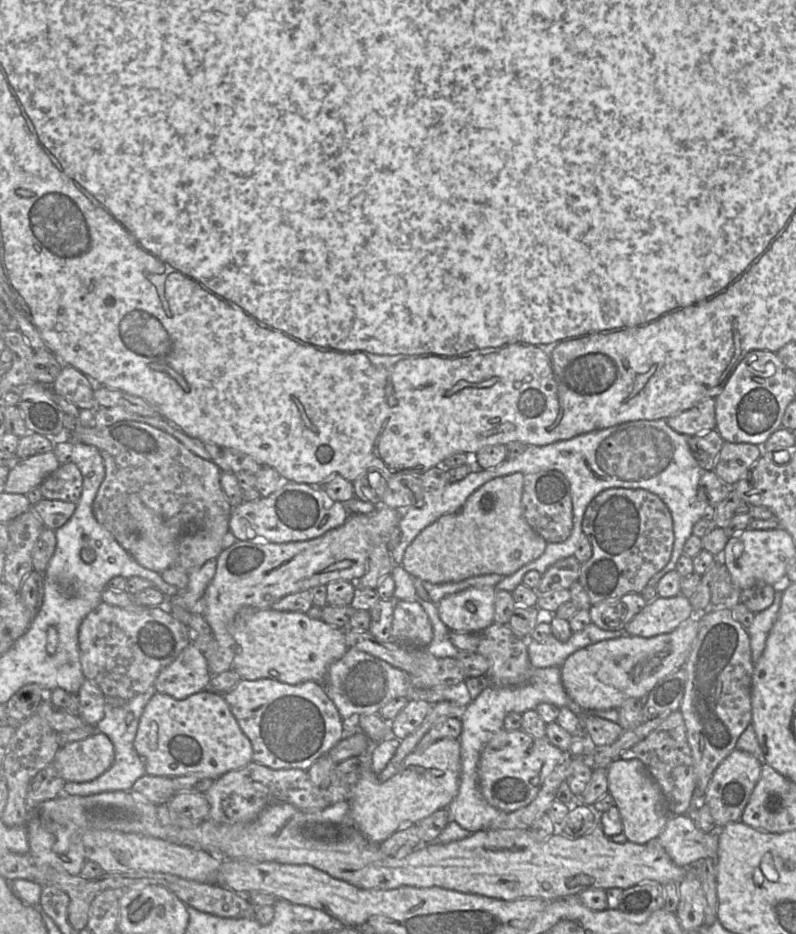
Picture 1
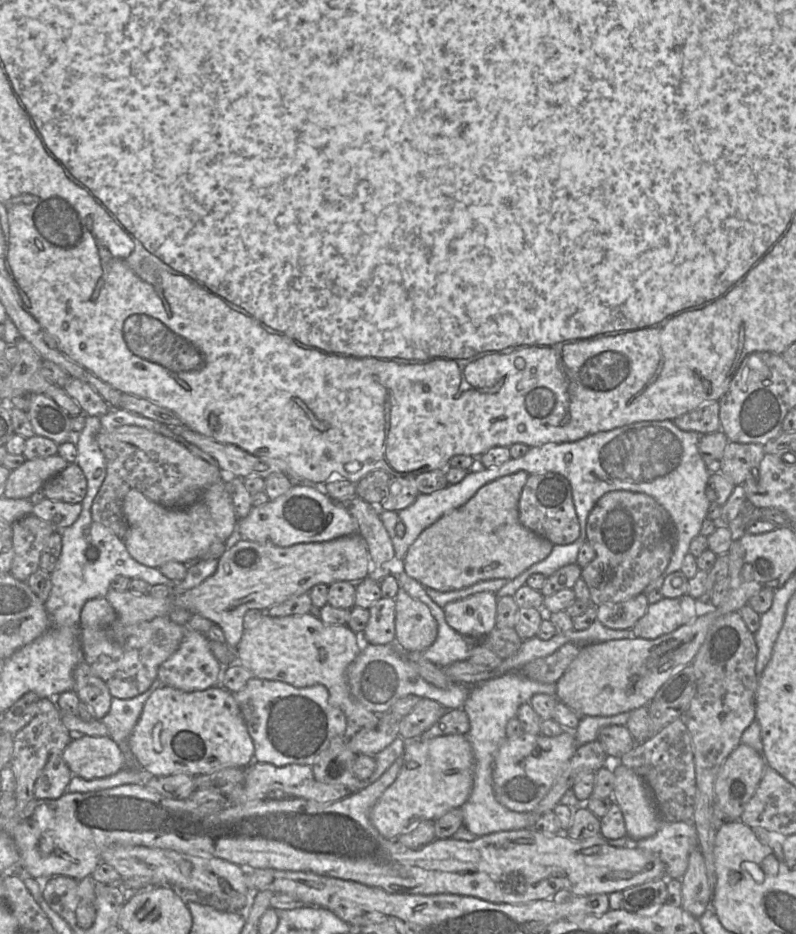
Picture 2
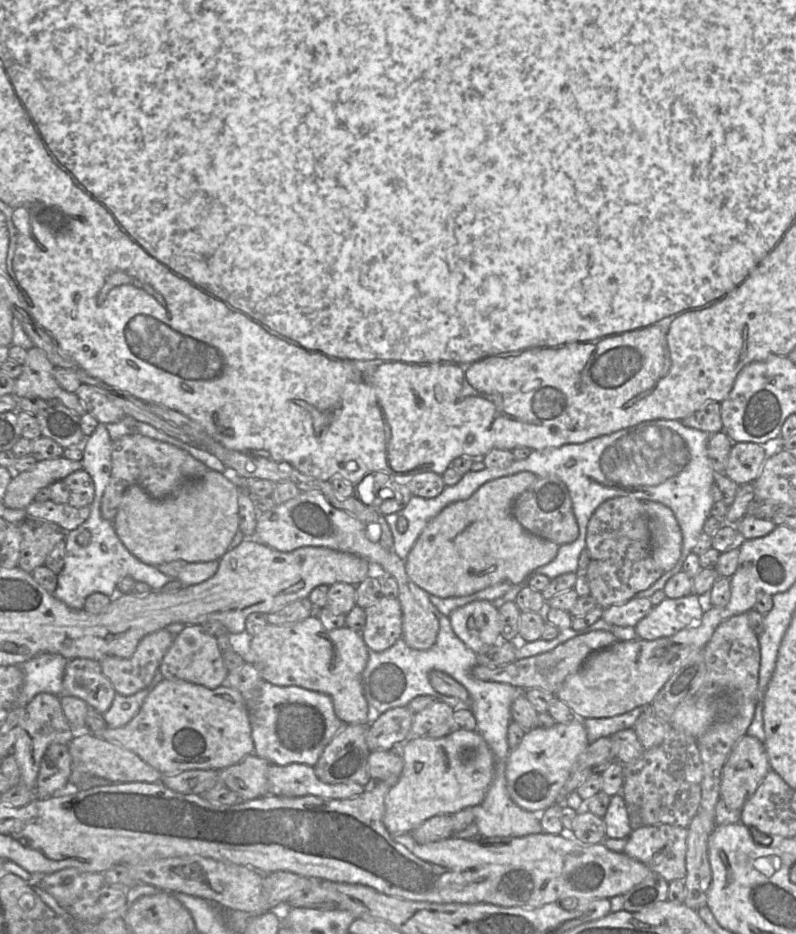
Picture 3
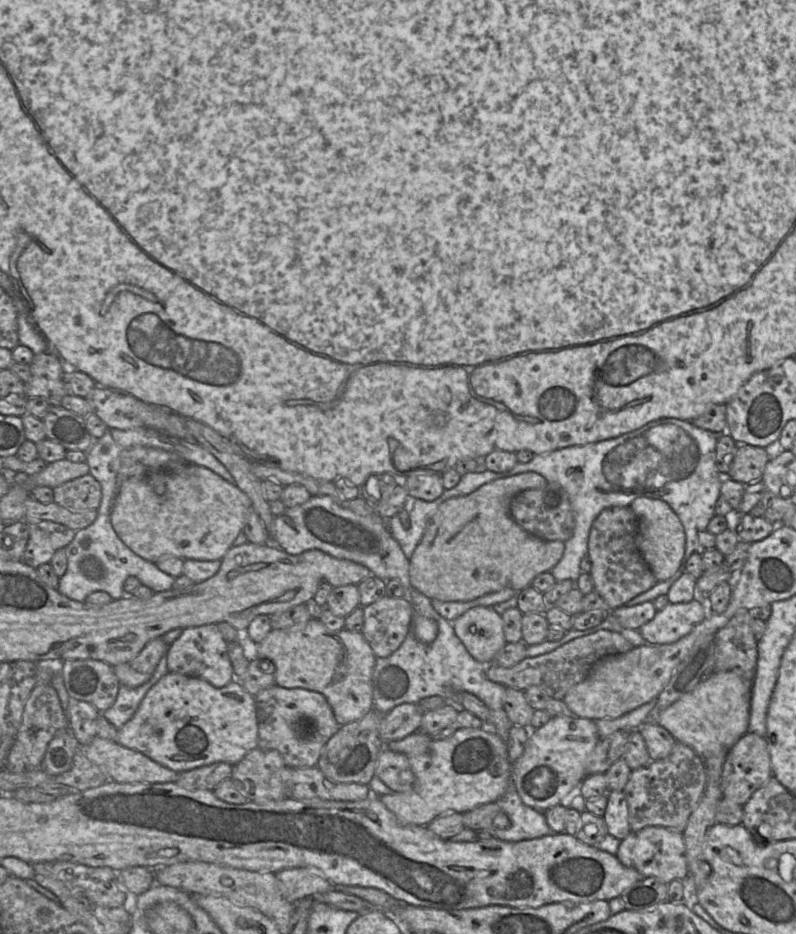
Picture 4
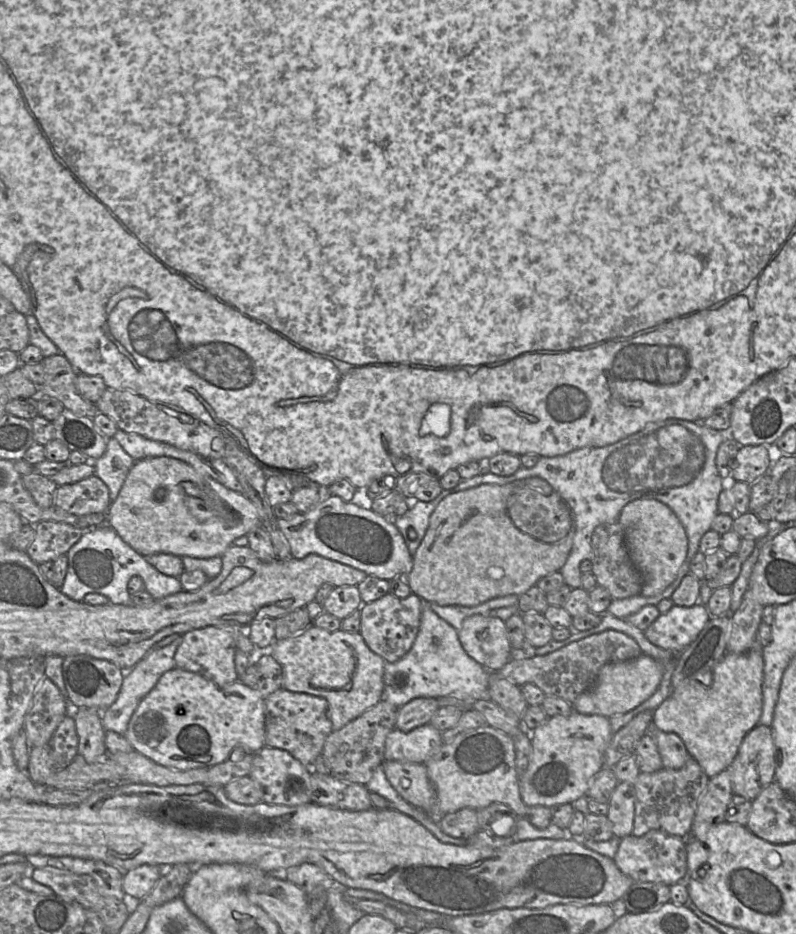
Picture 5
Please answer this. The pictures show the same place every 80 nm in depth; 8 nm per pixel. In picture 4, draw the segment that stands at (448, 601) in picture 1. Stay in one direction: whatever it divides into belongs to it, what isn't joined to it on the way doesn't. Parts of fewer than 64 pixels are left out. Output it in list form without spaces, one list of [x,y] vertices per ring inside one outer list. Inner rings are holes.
[[[492,607],[469,609],[451,623],[469,654],[481,663],[490,664],[507,643],[501,615]]]

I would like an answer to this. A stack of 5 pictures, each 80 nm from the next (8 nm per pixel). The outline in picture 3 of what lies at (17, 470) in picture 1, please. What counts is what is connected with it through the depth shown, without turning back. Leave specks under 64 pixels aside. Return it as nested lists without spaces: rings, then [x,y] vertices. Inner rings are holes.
[[[63,456],[37,461],[32,469],[12,477],[2,503],[10,509],[26,509],[41,489],[82,468],[81,461]]]

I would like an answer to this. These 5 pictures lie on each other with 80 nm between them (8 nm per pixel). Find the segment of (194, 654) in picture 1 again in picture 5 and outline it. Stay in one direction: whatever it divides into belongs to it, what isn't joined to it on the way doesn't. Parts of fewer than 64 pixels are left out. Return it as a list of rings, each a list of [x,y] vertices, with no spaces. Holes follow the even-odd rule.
[[[206,626],[182,635],[182,642],[174,655],[176,667],[205,676],[218,685],[238,680],[234,657],[237,650],[233,627]]]

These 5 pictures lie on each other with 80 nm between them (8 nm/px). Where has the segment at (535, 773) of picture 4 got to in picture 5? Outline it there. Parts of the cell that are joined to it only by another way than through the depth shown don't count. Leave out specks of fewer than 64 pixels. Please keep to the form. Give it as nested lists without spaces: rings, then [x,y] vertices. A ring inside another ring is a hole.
[[[572,710],[568,715],[549,717],[530,731],[532,754],[525,773],[519,778],[522,800],[526,805],[558,806],[572,803],[586,795],[589,779],[603,768],[604,752],[613,736],[609,718],[602,715],[581,714]]]

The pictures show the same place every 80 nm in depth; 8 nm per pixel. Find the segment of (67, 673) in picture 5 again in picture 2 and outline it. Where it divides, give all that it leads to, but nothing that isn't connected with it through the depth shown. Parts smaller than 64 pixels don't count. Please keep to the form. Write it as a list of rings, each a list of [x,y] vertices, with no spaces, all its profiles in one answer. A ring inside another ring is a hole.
[[[82,660],[75,668],[74,689],[80,701],[89,705],[95,719],[100,720],[110,709],[112,695],[107,684]]]

